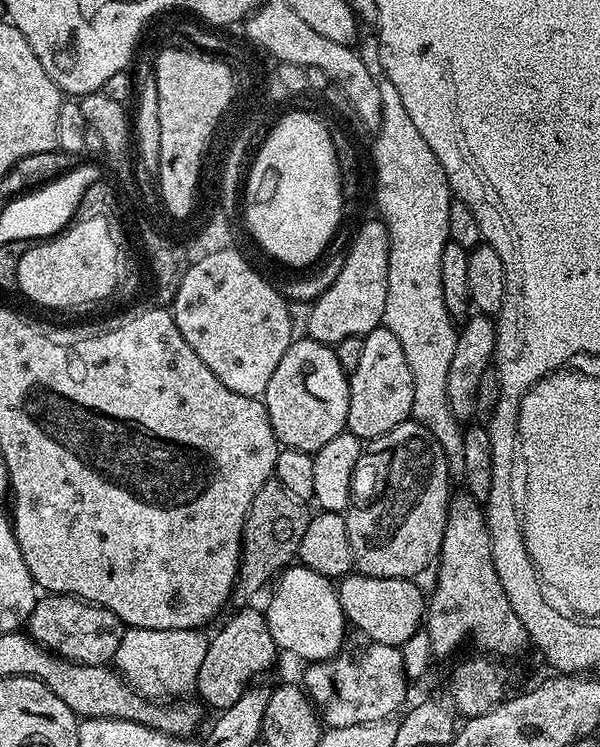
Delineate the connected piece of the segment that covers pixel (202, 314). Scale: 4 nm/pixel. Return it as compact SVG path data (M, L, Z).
M235 247L218 250L206 258L189 263L181 284L176 290L175 299L170 304L170 311L176 320L178 330L182 330L182 338L190 342L190 350L214 370L214 378L226 386L226 390L234 390L234 394L246 394L257 398L263 397L266 386L270 386L270 378L278 362L282 362L282 354L292 345L292 316L288 313L289 301L284 299L283 291L276 288L268 280L263 280L248 265L248 260Z

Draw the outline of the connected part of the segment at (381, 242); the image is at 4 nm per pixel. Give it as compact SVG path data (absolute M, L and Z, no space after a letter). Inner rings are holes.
M383 219L366 221L356 232L352 244L345 251L344 265L340 271L339 280L334 281L324 291L323 297L315 301L314 306L308 312L309 337L315 338L323 344L336 345L347 336L367 336L370 330L381 327L384 318L384 303L386 302L386 289L389 281L389 232Z

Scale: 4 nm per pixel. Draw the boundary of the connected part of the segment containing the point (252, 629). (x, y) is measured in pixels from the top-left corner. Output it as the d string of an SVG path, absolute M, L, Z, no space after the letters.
M244 606L221 626L208 641L208 649L199 667L195 691L200 692L199 699L205 705L223 710L234 706L238 698L247 688L253 687L254 682L272 663L276 660L278 649L274 638L270 634L268 617L263 611L260 612L256 606Z

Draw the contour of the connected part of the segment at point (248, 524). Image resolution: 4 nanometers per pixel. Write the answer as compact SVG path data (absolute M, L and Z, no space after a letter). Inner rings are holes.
M274 478L264 483L258 494L254 494L240 539L240 569L236 575L236 585L232 587L233 605L244 606L255 601L252 599L264 587L267 589L270 581L279 577L297 559L298 546L302 546L302 537L306 534L310 519L308 507L305 501L294 498L294 494L290 494L290 490L286 490L286 486Z

